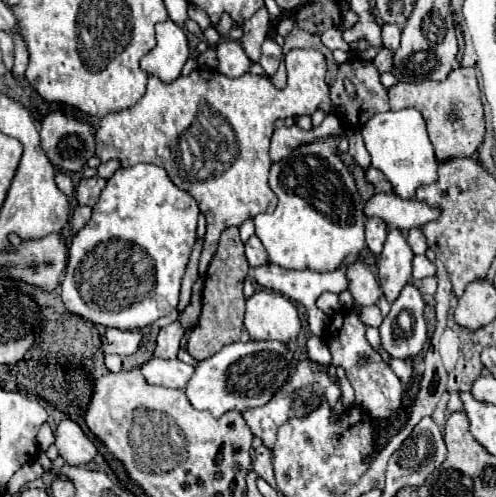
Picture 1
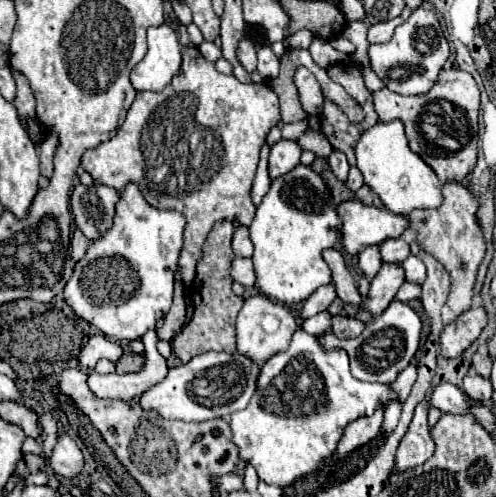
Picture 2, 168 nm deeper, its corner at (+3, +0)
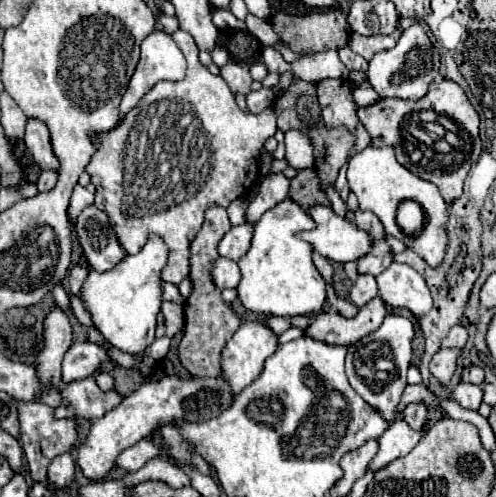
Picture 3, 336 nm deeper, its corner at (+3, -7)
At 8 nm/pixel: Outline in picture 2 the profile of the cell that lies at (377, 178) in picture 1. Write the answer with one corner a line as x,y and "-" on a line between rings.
362,186
360,190
356,190
356,196
354,198
358,202
362,202
362,204
368,204
368,206
376,206
376,208
382,206
380,200
378,200
378,196
374,196
374,192
370,192
370,188
366,188
366,186

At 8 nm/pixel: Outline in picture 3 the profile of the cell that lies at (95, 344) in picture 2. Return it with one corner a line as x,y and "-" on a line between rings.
74,343
62,361
62,381
72,383
84,377
92,377
98,373
98,367
102,367
102,363
108,361
110,355
96,343

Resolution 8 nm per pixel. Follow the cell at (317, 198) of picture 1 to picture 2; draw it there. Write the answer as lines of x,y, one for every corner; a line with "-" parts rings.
296,166
292,172
286,176
280,176
278,180
272,182
270,192
264,196
262,204
256,210
256,216
250,224
250,238
254,242
254,254
252,254
252,264
256,272
256,284
254,288
268,296
274,302
280,304
298,304
306,300
310,294
314,294
320,286
326,286
332,282
330,268
326,268
326,262
322,260
322,250
334,248
338,240
338,232
334,230
338,226
338,214
334,212
336,204
330,202
330,192
320,174
312,172
310,166

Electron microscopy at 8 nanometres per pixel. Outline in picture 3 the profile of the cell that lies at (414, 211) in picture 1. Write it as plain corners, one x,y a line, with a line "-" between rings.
316,205
310,207
308,213
318,223
318,227
304,231
298,237
308,241
314,251
328,257
330,261
350,263
362,259
362,255
368,255
372,251
374,243
370,243
370,233
358,229
350,219
336,215
332,207

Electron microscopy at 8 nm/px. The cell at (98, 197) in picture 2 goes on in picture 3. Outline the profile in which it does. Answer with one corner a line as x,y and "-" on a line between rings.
96,205
82,209
82,215
78,215
74,229
78,243
94,271
102,273
112,269
126,255
124,247
118,243
110,217

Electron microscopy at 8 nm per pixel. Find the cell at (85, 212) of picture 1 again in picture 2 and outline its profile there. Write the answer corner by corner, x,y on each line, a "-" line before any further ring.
76,228
74,234
72,234
72,244
70,244
70,248
72,248
72,260
78,262
80,258
84,258
88,246
90,246
90,242
88,242
86,236
82,236
82,232
78,232
78,228

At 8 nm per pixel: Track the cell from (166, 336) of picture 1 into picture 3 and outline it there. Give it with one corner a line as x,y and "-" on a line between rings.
164,301
162,315
166,319
166,337
172,339
184,327
184,307
172,301

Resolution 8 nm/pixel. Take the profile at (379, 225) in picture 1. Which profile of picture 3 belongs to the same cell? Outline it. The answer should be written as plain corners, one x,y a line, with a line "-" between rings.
360,275
358,281
354,283
354,287
350,289
350,301
356,307
366,305
370,299
374,299
378,295
378,287
376,287
376,279
374,275

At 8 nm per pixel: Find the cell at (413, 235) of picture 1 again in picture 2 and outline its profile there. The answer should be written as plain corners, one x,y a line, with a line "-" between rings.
400,238
384,240
380,244
380,254
382,254
382,262
402,262
410,254
410,246

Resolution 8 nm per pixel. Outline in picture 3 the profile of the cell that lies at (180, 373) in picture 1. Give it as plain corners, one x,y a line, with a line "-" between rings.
92,377
68,383
62,389
62,395
68,401
68,407
56,407
56,419
78,415
94,421
118,407
118,403
122,403
122,395
118,395
118,391
102,391

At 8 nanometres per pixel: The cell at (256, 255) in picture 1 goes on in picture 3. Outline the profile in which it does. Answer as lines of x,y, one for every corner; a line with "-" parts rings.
242,223
238,227
232,227
222,237
222,241
218,245
218,253
226,259
232,259
232,261
242,259
242,255
246,255
246,251
250,249
252,231
254,231
254,223

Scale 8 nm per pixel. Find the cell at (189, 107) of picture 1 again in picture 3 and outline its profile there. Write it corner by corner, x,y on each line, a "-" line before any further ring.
178,29
172,39
184,53
188,61
186,77
178,83
158,83
154,85
134,109
114,127
110,133
102,135
98,149
90,159
86,173
92,177
96,187
96,205
110,215
110,221
116,229
118,241
126,253
138,253
146,243
150,233
158,233
170,247
168,265
162,271
162,279
174,285
180,285
190,275
190,243
204,223
204,213
214,203
228,207
234,199
246,193
248,173
250,189
256,185
260,149
268,137
276,133
276,117
272,109
250,113
242,111
230,91
228,83
220,75
212,75
198,59
198,47
190,33

